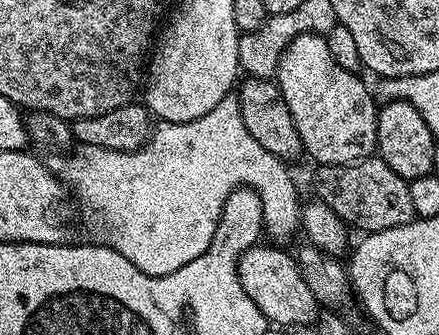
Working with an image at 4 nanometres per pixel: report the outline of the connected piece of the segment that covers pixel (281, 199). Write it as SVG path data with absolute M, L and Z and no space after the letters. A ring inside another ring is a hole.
M230 96L219 100L219 104L215 104L215 108L211 108L211 112L207 112L207 116L199 116L190 122L161 122L154 125L149 141L139 150L108 150L107 148L78 145L74 154L69 154L66 158L48 159L47 165L68 187L72 197L73 194L77 197L77 202L81 205L81 214L85 217L90 232L93 233L92 241L102 246L111 247L115 252L127 256L127 260L131 260L131 264L135 264L135 268L139 268L139 272L143 272L152 278L158 278L159 276L167 276L171 272L179 272L179 268L183 268L183 264L191 264L191 260L195 260L195 256L203 256L203 252L207 252L207 248L215 236L215 228L221 219L227 196L231 196L231 192L238 190L240 186L252 186L255 192L259 192L259 196L263 200L263 216L265 217L263 226L267 234L273 237L270 239L285 244L285 241L293 233L298 233L299 201L297 202L297 194L293 191L293 178L289 175L288 168L285 167L288 165L271 152L267 152L267 148L257 150L257 146L258 142L251 136L251 132L245 130L243 116L239 110L236 97Z

